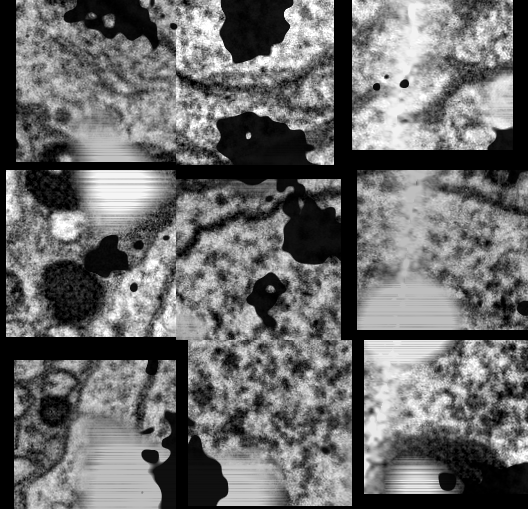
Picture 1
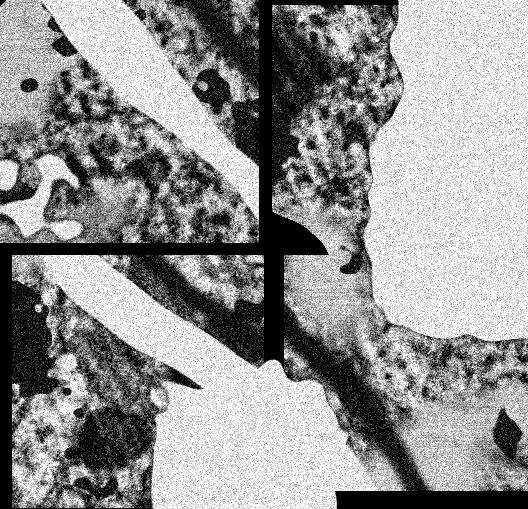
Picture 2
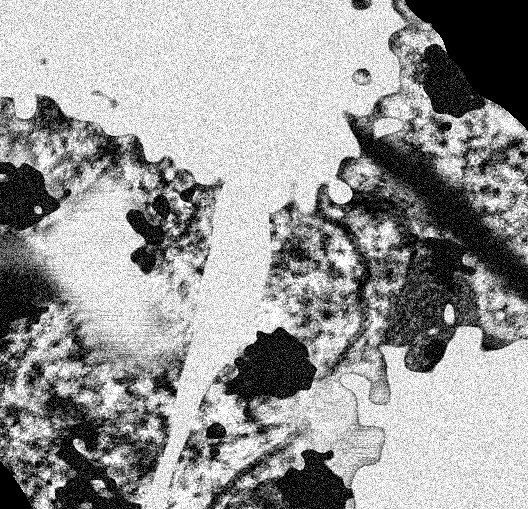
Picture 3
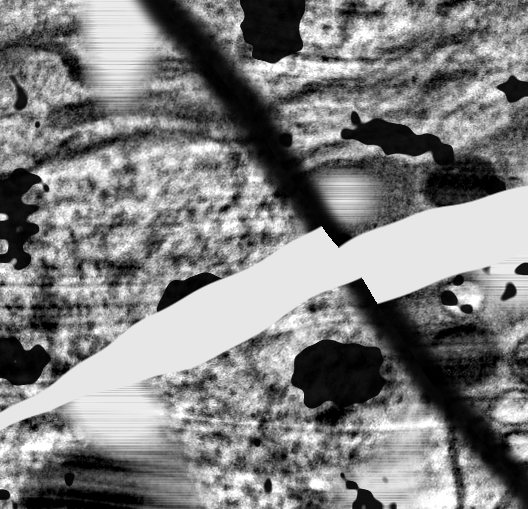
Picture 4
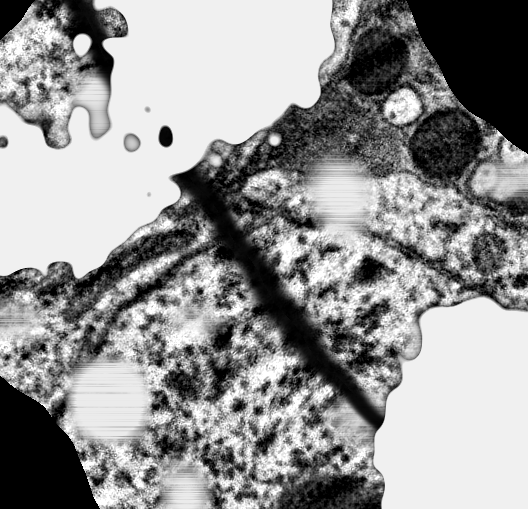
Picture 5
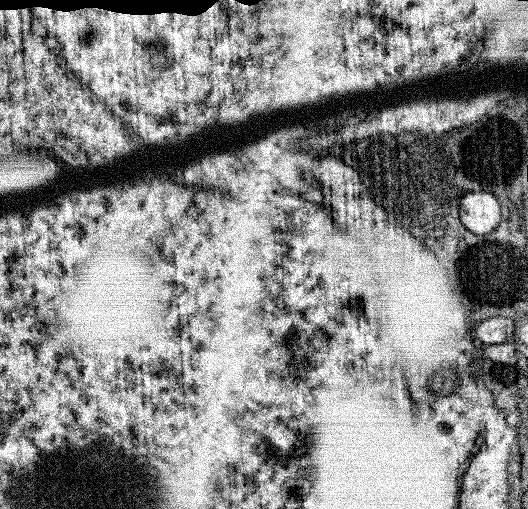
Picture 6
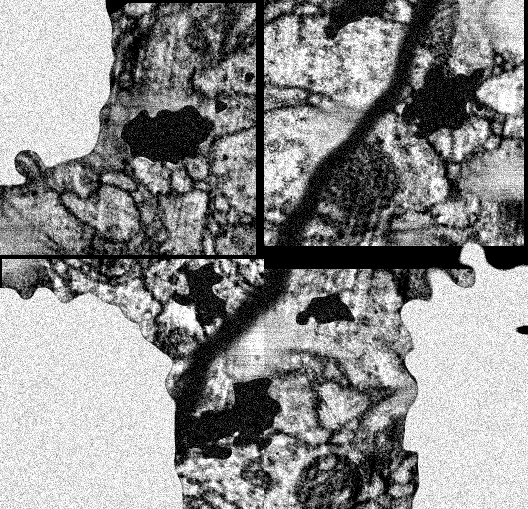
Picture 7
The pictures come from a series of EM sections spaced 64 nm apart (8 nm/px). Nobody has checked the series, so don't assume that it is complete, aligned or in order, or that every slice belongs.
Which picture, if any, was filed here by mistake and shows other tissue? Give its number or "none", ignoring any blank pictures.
7

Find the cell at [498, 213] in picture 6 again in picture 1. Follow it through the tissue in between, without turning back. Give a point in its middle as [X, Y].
[66, 225]

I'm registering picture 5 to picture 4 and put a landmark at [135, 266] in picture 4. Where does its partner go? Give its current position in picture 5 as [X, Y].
[224, 370]

